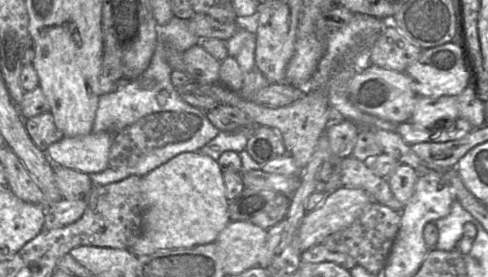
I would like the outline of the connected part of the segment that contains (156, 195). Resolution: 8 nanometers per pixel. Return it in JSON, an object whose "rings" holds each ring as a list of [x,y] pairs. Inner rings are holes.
{"rings":[[[201,152],[181,153],[143,176],[142,193],[142,230],[130,249],[136,256],[214,243],[230,222],[222,169]]]}

